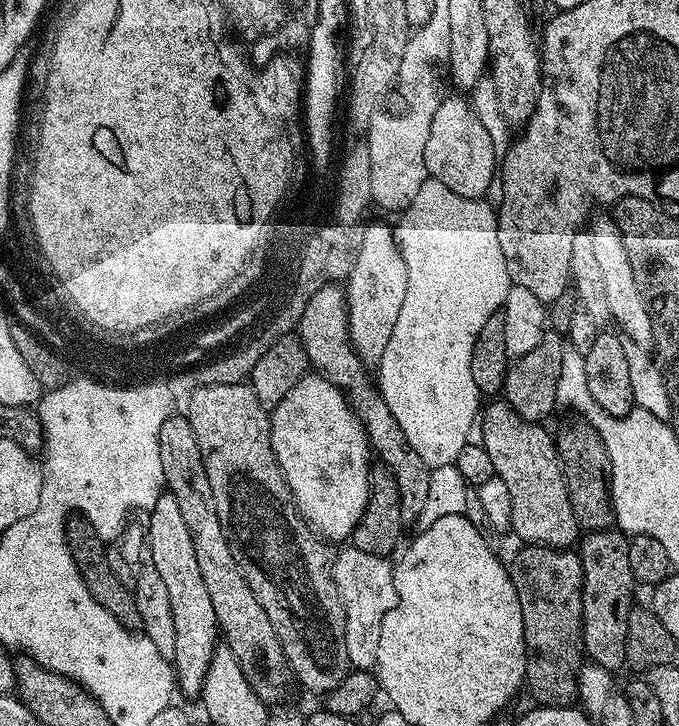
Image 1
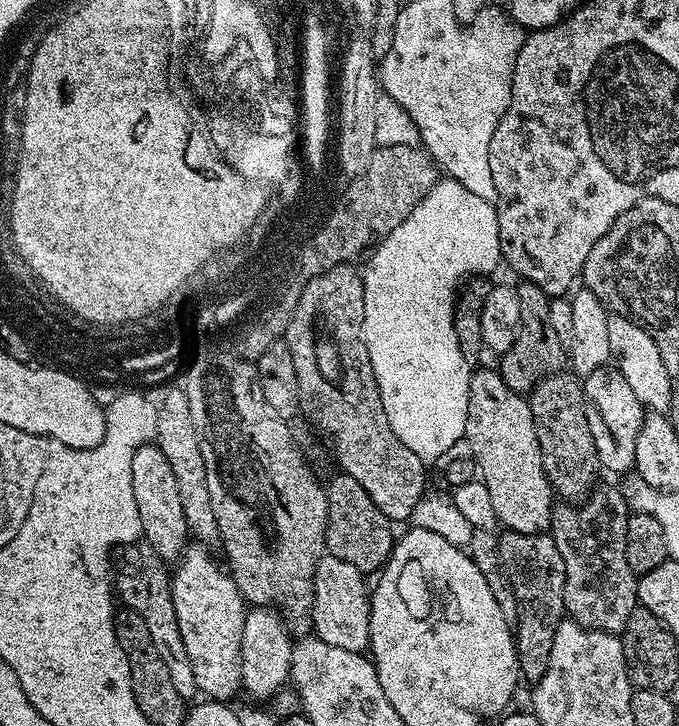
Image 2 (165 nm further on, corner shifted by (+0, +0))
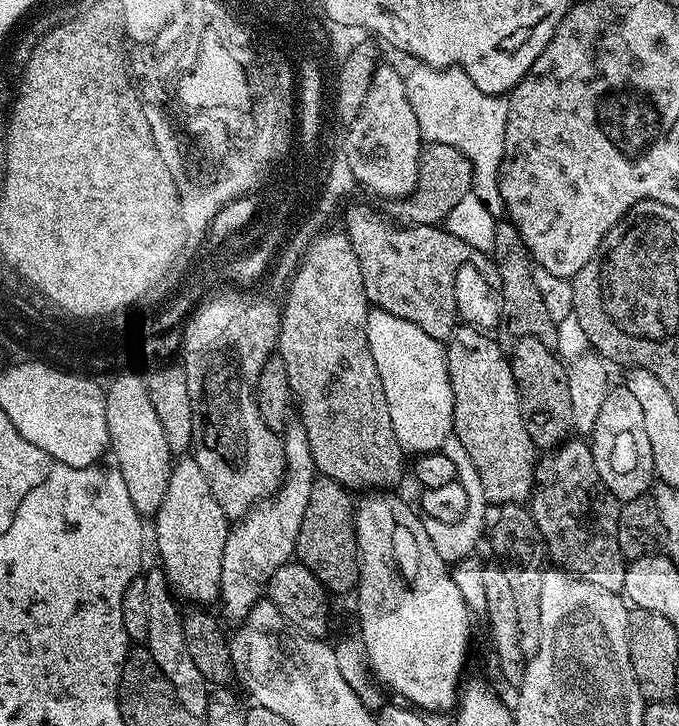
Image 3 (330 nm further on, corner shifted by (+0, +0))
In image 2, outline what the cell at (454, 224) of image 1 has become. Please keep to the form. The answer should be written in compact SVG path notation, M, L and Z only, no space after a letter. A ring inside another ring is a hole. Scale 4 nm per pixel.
M451 178L437 179L436 184L410 210L406 222L394 226L390 230L388 237L380 245L372 249L370 255L363 261L362 275L364 277L364 317L362 318L362 334L366 342L366 354L370 354L370 366L374 366L374 378L378 382L378 394L382 394L382 410L386 410L386 418L390 422L390 430L398 434L402 446L414 450L418 458L425 462L431 460L443 461L450 446L454 446L459 439L464 438L466 430L466 414L468 413L468 399L470 398L470 378L473 369L470 362L462 354L460 349L460 335L456 332L456 318L458 309L456 309L456 291L460 288L460 283L467 276L480 276L483 272L492 272L496 267L501 267L502 257L500 255L500 231L498 230L498 218L496 217L495 203L478 198L473 191L466 190L461 182Z

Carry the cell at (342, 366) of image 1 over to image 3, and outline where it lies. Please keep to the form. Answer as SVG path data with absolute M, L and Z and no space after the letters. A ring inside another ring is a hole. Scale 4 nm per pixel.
M321 231L309 242L303 259L295 273L292 274L290 283L287 285L288 297L282 303L280 314L280 343L278 354L282 362L286 362L286 374L290 378L290 390L294 397L295 407L300 407L298 423L306 430L306 438L310 442L310 454L316 463L316 471L321 476L328 476L336 480L349 490L355 488L368 488L364 490L392 490L396 483L406 476L406 464L404 459L406 453L401 448L398 438L394 434L394 426L390 422L390 410L386 406L386 394L382 390L382 378L378 374L378 366L374 366L374 354L370 354L366 326L368 325L368 314L370 305L366 298L366 290L362 286L362 266L358 266L358 254L354 254L354 246L350 246L347 231L328 232Z

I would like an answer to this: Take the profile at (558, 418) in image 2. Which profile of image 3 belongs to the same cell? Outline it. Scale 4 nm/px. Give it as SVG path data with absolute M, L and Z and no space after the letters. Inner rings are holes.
M521 336L515 343L512 352L510 348L510 363L526 434L530 434L537 449L555 450L574 432L570 414L568 369L565 361L553 349L538 342L538 338Z

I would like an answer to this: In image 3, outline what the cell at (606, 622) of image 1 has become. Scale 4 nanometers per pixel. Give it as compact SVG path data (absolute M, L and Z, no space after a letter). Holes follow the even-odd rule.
M569 438L559 448L545 451L537 459L532 487L530 511L544 536L547 555L553 556L563 571L602 590L623 593L626 561L616 537L622 504L606 490L594 466L589 441Z

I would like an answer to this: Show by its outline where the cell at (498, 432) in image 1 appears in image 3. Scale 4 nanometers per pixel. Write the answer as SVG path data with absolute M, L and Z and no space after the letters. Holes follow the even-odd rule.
M461 323L446 341L444 357L448 363L448 377L454 394L452 430L458 442L466 446L470 462L474 462L474 470L478 470L478 478L482 478L482 490L489 505L524 504L532 495L538 449L533 444L530 434L526 434L526 426L522 422L522 410L509 357L505 349L503 352L488 336L491 335L487 331Z

